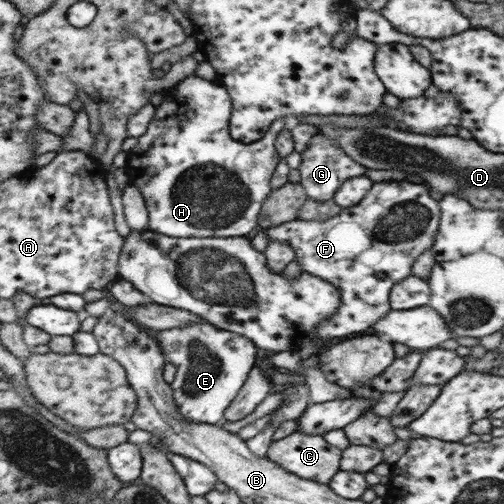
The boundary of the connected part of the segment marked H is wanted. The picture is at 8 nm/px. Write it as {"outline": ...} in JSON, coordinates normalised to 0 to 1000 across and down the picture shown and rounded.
{"outline":[[[387,147],[375,149],[363,159],[353,161],[349,169],[323,181],[325,194],[329,198],[341,198],[349,202],[349,222],[341,214],[341,226],[337,226],[337,214],[325,214],[333,218],[333,230],[313,230],[313,222],[321,226],[321,206],[308,214],[308,228],[294,248],[294,254],[286,266],[272,274],[272,284],[266,294],[252,302],[254,323],[248,329],[250,343],[254,345],[256,367],[274,373],[282,393],[286,397],[294,427],[296,448],[294,456],[306,458],[317,464],[327,464],[331,470],[345,472],[452,472],[456,470],[488,470],[492,460],[500,460],[504,452],[514,450],[512,437],[516,435],[516,421],[520,409],[530,397],[532,387],[538,383],[538,355],[544,347],[550,327],[558,319],[558,312],[546,294],[546,280],[550,278],[552,264],[560,262],[560,256],[567,252],[569,236],[552,232],[552,238],[540,240],[528,266],[522,268],[518,278],[500,284],[476,284],[472,278],[462,278],[456,270],[454,238],[458,230],[460,200],[452,187],[452,177],[431,165],[431,161],[413,161],[401,157]]]}

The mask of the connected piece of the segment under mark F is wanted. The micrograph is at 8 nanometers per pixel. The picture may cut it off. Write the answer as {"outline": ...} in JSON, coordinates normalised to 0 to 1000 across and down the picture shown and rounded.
{"outline":[[[766,357],[744,363],[720,397],[694,413],[683,413],[669,429],[649,437],[587,435],[556,448],[516,454],[536,480],[575,480],[587,520],[601,540],[655,560],[675,583],[675,605],[655,629],[631,645],[631,671],[671,671],[694,663],[722,663],[740,655],[742,641],[762,629],[776,607],[772,601],[778,571],[815,548],[821,518],[841,500],[855,496],[869,450],[875,444],[871,401],[853,389],[851,373],[841,365],[806,357]]]}

